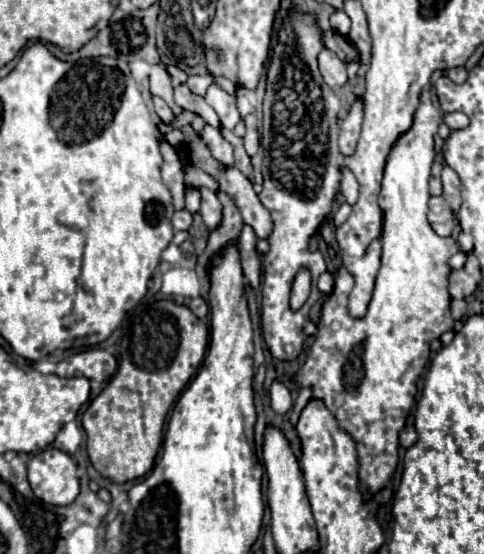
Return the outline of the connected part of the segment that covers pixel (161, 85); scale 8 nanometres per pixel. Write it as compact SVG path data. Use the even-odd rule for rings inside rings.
M153 66L153 72L151 72L151 92L155 96L161 96L169 104L173 114L181 114L183 112L183 108L173 102L173 86L171 86L167 70L161 68L161 66Z

